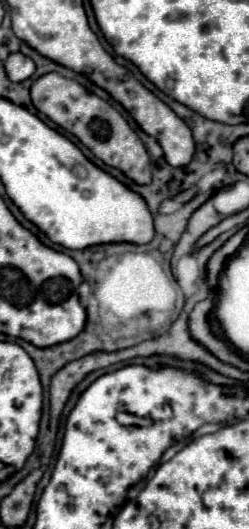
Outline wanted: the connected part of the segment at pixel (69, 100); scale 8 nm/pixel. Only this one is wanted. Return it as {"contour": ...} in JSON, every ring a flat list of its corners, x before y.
{"contour":[[48,72,32,82,30,88,32,104,48,116,52,122,62,126,66,132,74,134,84,146,88,146,96,158,100,158,104,164,122,170,128,178,132,178,136,184,148,184,150,174,150,158,148,152,138,138,138,134,130,128,126,118,112,108,106,100,98,98,96,94,88,92,82,84,78,84,72,78,66,78,58,72]]}

